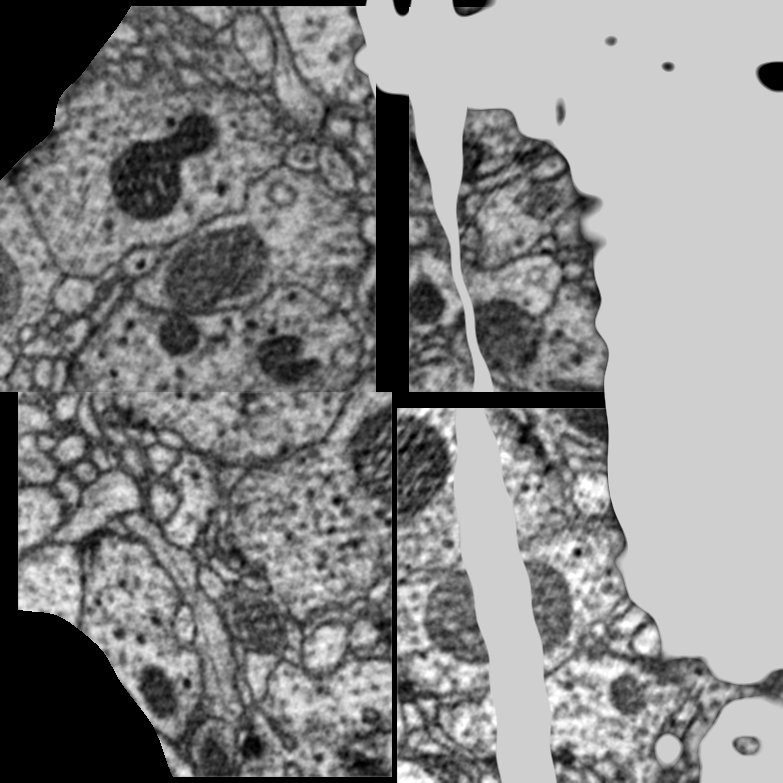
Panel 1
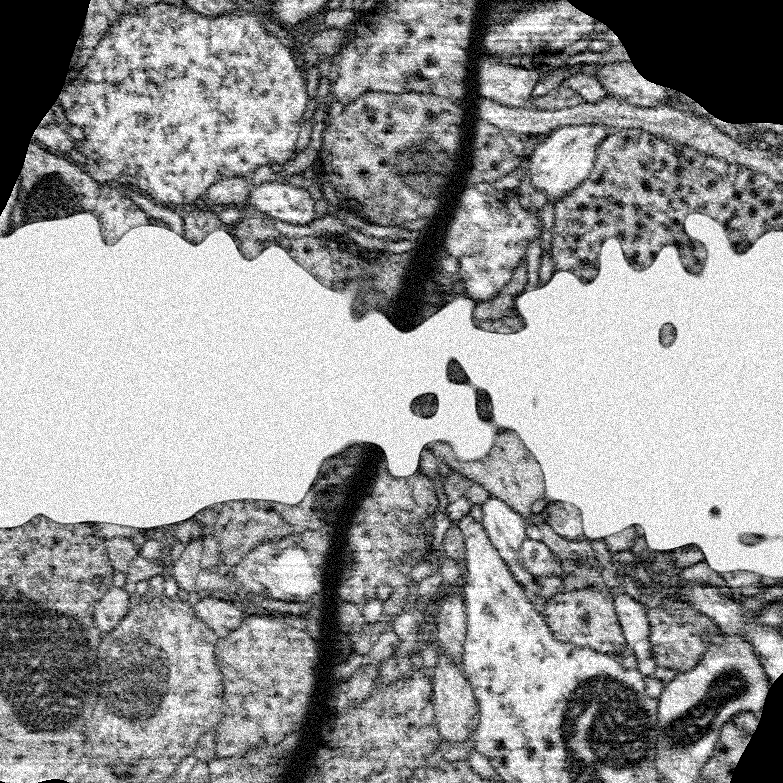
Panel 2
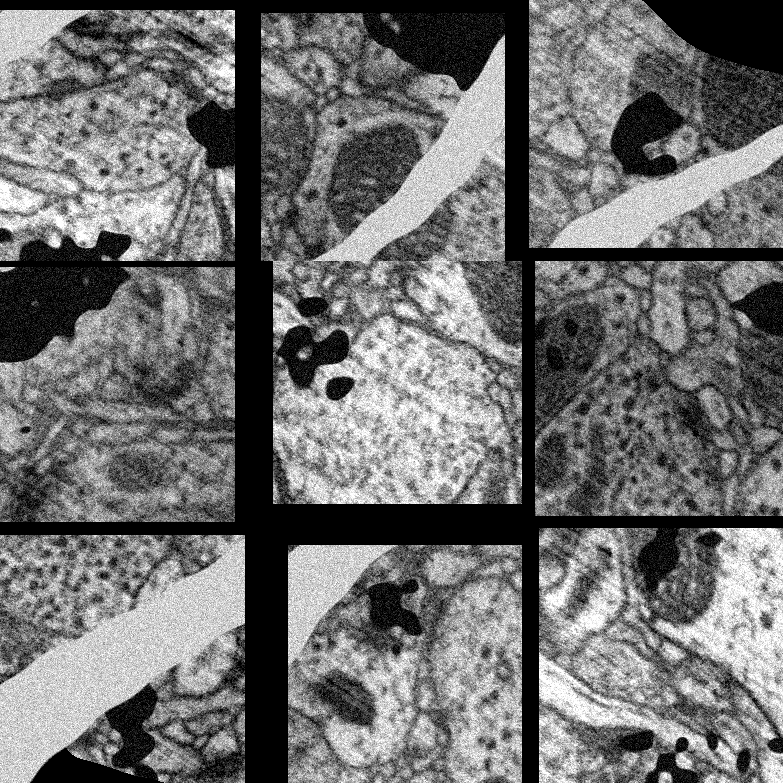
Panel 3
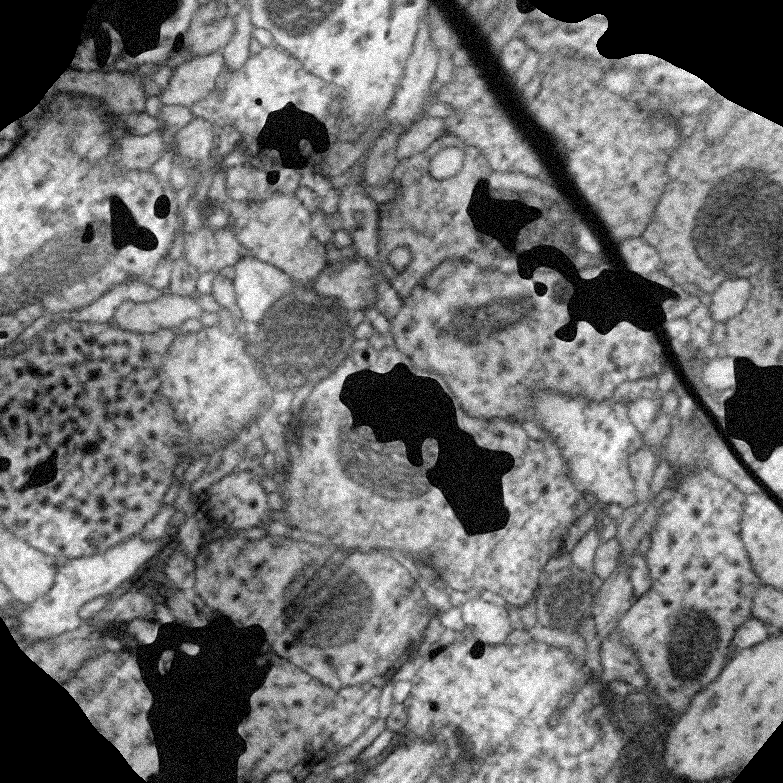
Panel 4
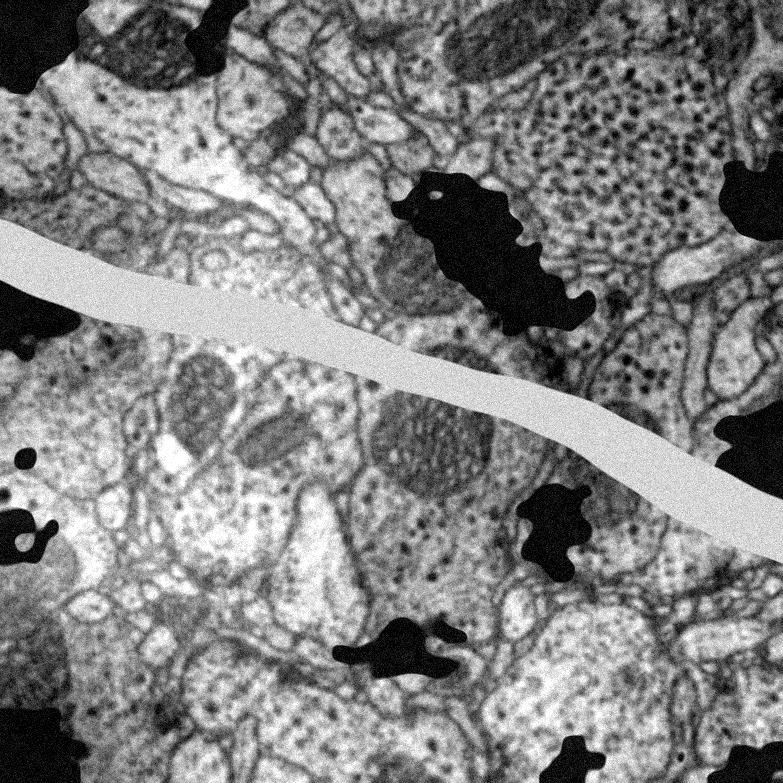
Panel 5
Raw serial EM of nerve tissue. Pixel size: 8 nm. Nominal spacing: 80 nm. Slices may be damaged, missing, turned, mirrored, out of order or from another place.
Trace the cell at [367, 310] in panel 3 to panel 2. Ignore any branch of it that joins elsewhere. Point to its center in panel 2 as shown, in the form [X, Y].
[202, 230]

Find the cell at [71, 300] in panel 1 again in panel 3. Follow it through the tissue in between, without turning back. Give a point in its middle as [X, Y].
[563, 138]

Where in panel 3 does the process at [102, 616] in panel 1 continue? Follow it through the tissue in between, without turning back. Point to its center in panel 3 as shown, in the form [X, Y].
[474, 271]

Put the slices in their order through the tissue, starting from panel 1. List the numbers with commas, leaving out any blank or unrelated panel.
1, 4, 5, 2, 3

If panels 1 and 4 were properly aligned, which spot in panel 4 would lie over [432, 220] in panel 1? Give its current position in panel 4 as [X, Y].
[343, 211]

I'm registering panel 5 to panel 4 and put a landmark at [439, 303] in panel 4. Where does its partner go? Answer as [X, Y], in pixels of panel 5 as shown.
[301, 388]

